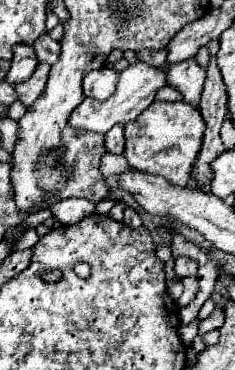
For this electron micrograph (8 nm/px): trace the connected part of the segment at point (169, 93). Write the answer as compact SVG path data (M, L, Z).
M170 85L162 87L156 95L156 101L178 101L178 99L182 99L182 93L176 87L170 87Z

